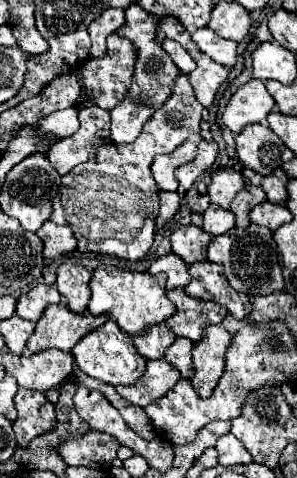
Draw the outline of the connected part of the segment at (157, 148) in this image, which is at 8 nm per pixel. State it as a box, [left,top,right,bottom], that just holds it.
[51,73,203,261]

